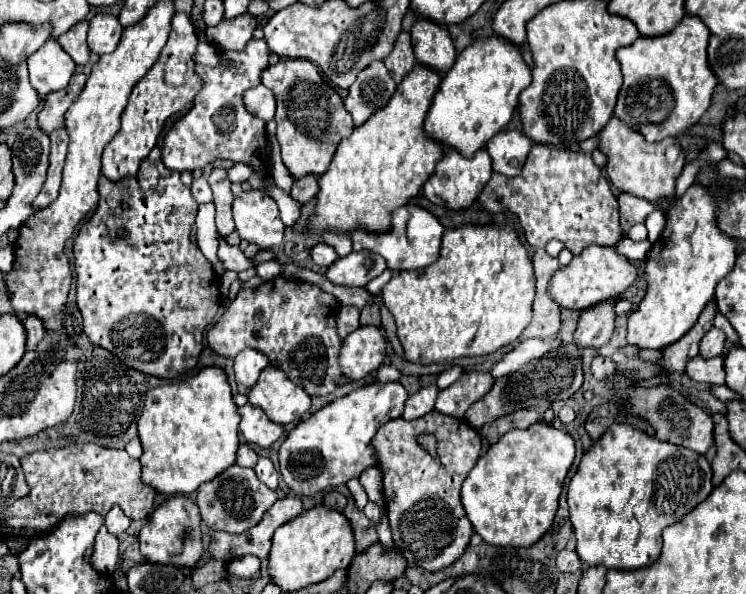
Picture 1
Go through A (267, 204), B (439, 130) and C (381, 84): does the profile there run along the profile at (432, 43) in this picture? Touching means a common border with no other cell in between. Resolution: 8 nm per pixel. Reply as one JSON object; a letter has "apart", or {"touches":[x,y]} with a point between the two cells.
{"A":"apart","B":{"touches":[452,65]},"C":"apart"}

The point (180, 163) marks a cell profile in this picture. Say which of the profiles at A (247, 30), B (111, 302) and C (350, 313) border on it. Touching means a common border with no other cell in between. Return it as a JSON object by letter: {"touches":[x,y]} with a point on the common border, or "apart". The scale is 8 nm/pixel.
{"A":{"touches":[245,46]},"B":{"touches":[165,163]},"C":"apart"}

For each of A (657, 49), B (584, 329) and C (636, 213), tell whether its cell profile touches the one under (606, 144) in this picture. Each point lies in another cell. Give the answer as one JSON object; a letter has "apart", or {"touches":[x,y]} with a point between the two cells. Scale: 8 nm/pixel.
{"A":{"touches":[639,132]},"B":"apart","C":{"touches":[641,197]}}

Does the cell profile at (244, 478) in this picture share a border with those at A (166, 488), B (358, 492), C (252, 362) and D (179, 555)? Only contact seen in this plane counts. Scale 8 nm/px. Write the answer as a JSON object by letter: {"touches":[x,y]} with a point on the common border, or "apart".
{"A":{"touches":[214,477]},"B":"apart","C":"apart","D":{"touches":[198,508]}}

